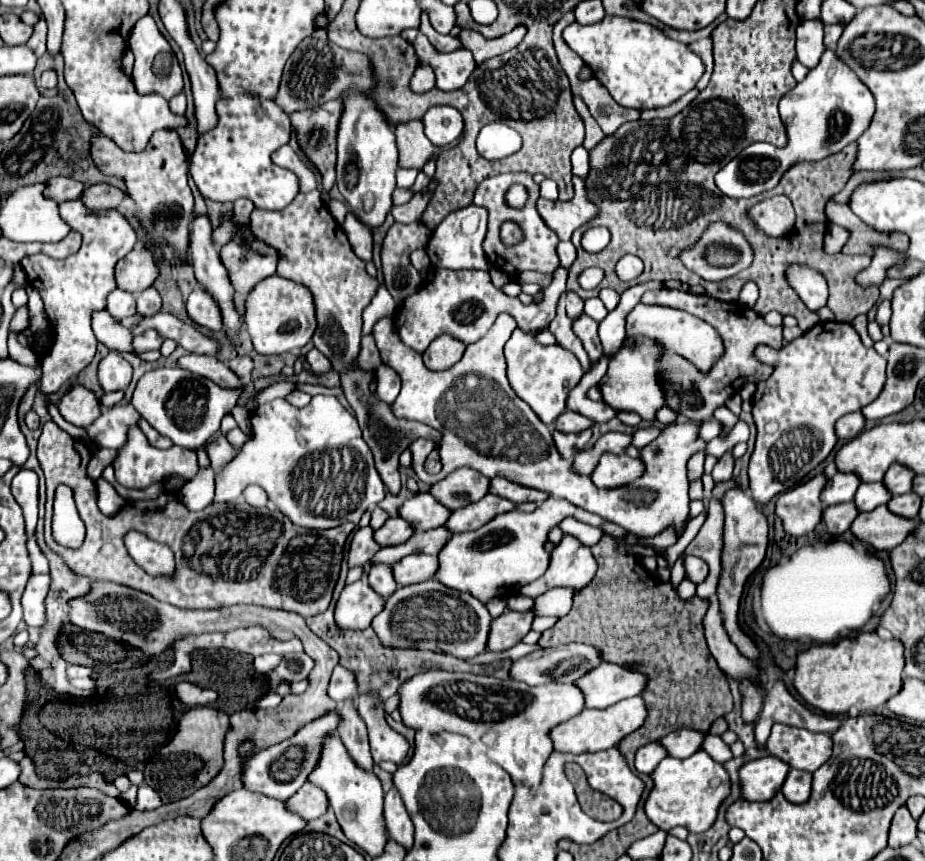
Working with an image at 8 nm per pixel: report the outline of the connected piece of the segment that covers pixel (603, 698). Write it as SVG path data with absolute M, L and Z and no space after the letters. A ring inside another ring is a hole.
M602 662L574 684L584 692L586 708L608 708L624 698L638 696L646 684L646 676L630 672L618 664Z

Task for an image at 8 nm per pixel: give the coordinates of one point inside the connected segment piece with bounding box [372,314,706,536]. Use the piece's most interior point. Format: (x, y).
(498, 435)

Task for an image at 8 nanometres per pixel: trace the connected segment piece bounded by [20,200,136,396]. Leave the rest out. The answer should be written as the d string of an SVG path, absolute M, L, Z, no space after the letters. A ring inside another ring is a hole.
M80 200L58 204L62 220L70 224L72 230L82 232L82 246L76 256L64 260L54 260L50 256L26 256L20 264L26 272L26 280L34 286L42 300L54 328L54 344L42 356L42 394L58 392L60 386L84 370L96 352L96 336L90 328L90 316L94 310L106 306L106 296L116 288L114 282L114 264L126 256L136 244L136 232L130 228L128 220L116 210L108 212L90 212Z

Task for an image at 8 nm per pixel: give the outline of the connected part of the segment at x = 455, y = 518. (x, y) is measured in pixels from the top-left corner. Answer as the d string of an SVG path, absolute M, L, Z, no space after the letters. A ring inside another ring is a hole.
M486 494L482 500L466 506L466 508L454 510L450 514L450 520L444 524L444 528L450 528L450 534L478 530L488 520L492 520L498 512L508 512L508 510L514 510L514 504L510 500Z

